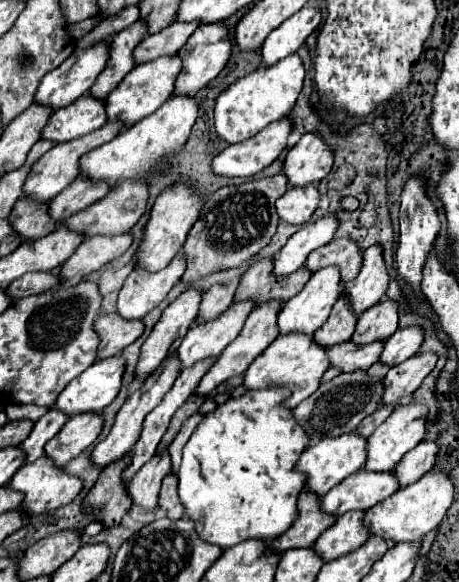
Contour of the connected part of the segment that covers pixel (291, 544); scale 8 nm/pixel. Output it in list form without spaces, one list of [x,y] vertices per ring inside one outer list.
[[[303,491],[299,495],[299,517],[289,527],[289,531],[285,531],[285,535],[273,539],[271,549],[285,553],[287,549],[295,549],[295,547],[313,547],[319,535],[327,531],[327,527],[333,523],[335,523],[333,515],[325,515],[321,511],[319,495],[313,495],[311,491]]]

